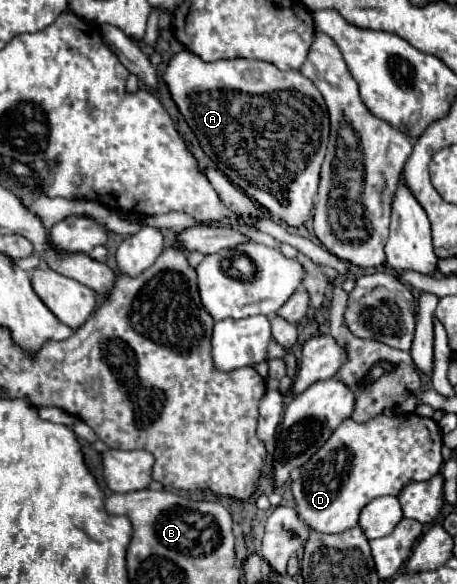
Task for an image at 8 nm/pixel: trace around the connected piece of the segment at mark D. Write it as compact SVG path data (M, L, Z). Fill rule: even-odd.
M379 414L365 424L357 424L351 418L339 424L323 448L301 468L301 478L291 484L299 516L317 532L339 534L357 524L359 512L365 504L379 496L399 496L407 482L427 482L441 470L441 430L433 418L421 418L417 414L385 416Z

